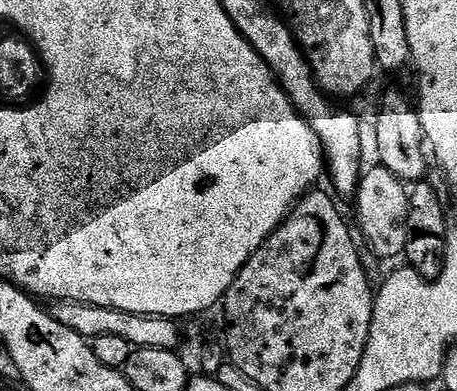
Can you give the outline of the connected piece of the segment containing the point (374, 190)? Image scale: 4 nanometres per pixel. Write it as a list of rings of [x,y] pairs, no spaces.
[[[382,166],[374,167],[368,167],[362,173],[359,181],[357,193],[353,198],[353,203],[355,203],[355,220],[359,223],[360,233],[358,232],[358,235],[361,237],[361,240],[361,235],[363,235],[363,240],[367,243],[368,250],[373,255],[380,256],[383,260],[391,260],[394,256],[399,256],[406,250],[407,240],[409,241],[409,229],[407,227],[407,202],[409,192],[405,187],[404,181],[395,177],[388,168]]]

